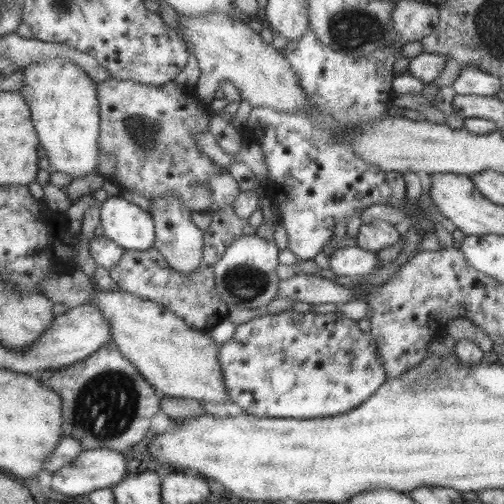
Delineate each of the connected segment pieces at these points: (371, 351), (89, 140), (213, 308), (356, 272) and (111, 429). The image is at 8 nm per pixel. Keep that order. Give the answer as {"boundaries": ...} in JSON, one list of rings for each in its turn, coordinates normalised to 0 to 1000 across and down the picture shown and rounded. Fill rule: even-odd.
{"boundaries":[[[[569,613],[550,623],[530,623],[524,615],[516,617],[516,625],[494,631],[478,643],[466,645],[466,655],[454,675],[448,675],[442,683],[435,685],[429,698],[429,712],[437,726],[437,746],[440,746],[440,760],[444,776],[452,786],[452,794],[458,800],[468,802],[478,812],[478,817],[486,821],[498,821],[518,829],[518,825],[530,825],[530,829],[641,829],[641,825],[665,825],[692,817],[698,810],[712,806],[722,794],[728,794],[746,770],[756,766],[758,758],[764,758],[762,734],[758,718],[750,708],[746,696],[746,679],[738,673],[738,667],[730,659],[716,657],[708,649],[708,639],[687,631],[675,619],[655,619],[645,623],[625,621],[623,617],[595,621],[585,619],[581,613]]],[[[105,117],[81,123],[63,123],[40,135],[46,149],[46,169],[38,177],[65,244],[65,258],[75,274],[75,286],[85,292],[99,337],[125,341],[137,349],[173,349],[190,337],[194,321],[194,262],[196,212],[190,200],[190,163],[177,155],[159,135],[153,135],[133,117]]],[[[304,488],[284,496],[246,498],[236,520],[228,522],[226,530],[214,532],[220,556],[230,560],[240,577],[321,603],[347,627],[357,627],[375,651],[387,655],[413,657],[448,631],[452,611],[427,575],[419,528],[397,522],[391,540],[363,544],[341,534]]],[[[685,484],[667,492],[649,510],[651,534],[671,548],[696,548],[712,552],[752,528],[748,504],[732,496],[720,496],[708,486]]],[[[212,677],[165,714],[149,716],[127,730],[95,734],[89,742],[71,742],[77,762],[101,772],[121,790],[119,800],[119,857],[123,865],[147,869],[169,893],[216,889],[244,897],[272,881],[292,855],[300,825],[317,810],[317,786],[308,772],[272,738],[250,710],[238,704],[236,692]]]]}

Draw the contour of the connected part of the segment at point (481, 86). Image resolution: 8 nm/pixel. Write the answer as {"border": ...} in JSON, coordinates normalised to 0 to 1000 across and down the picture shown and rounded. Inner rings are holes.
{"border":[[[925,127],[913,131],[911,147],[893,171],[905,187],[974,190],[990,179],[994,163],[990,153]]]}

